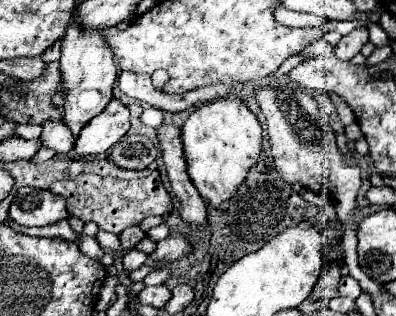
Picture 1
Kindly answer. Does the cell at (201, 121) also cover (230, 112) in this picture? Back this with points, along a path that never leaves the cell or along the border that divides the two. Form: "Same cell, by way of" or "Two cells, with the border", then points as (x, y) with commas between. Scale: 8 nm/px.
Same cell, by way of (216, 118)

